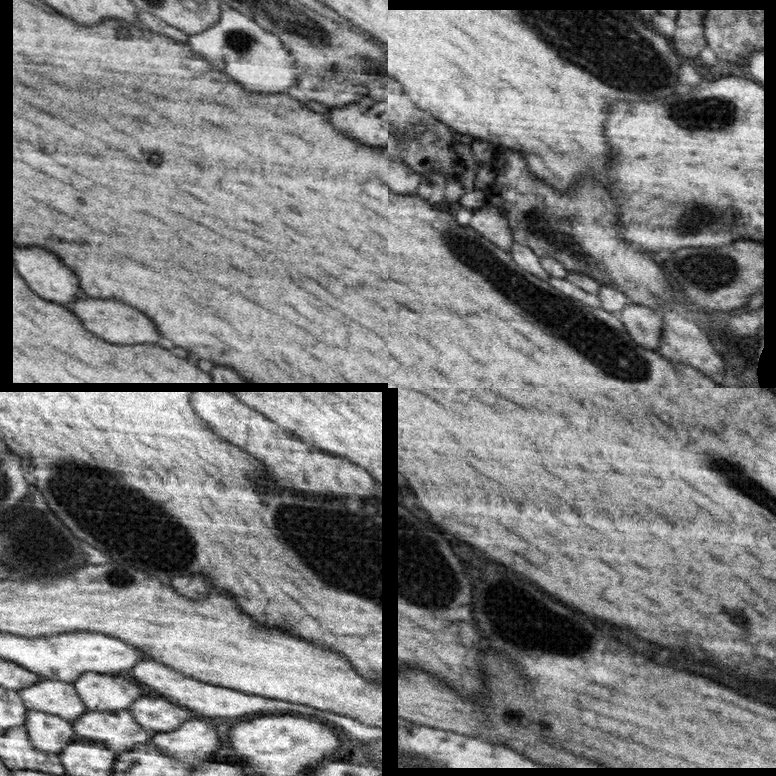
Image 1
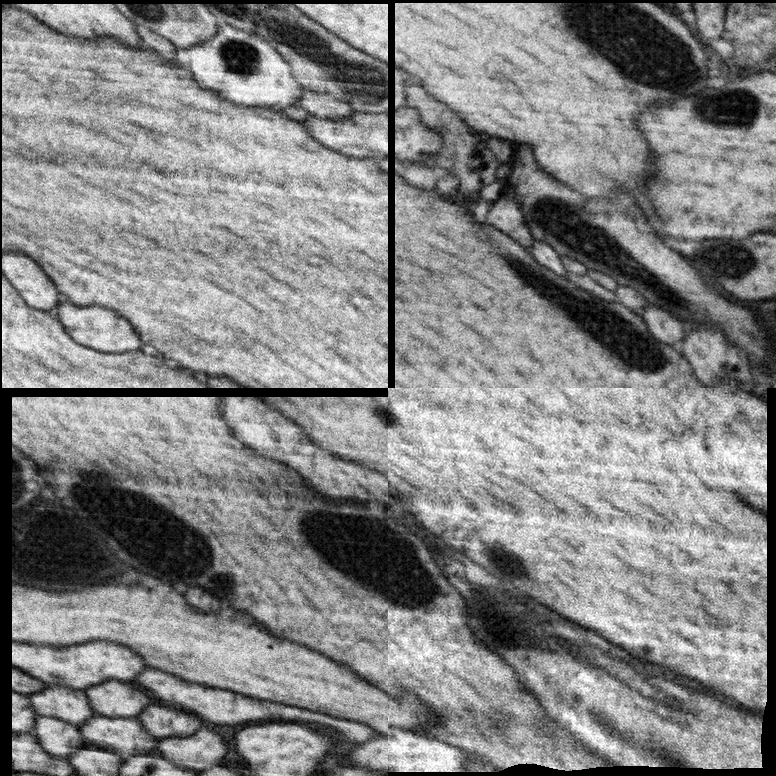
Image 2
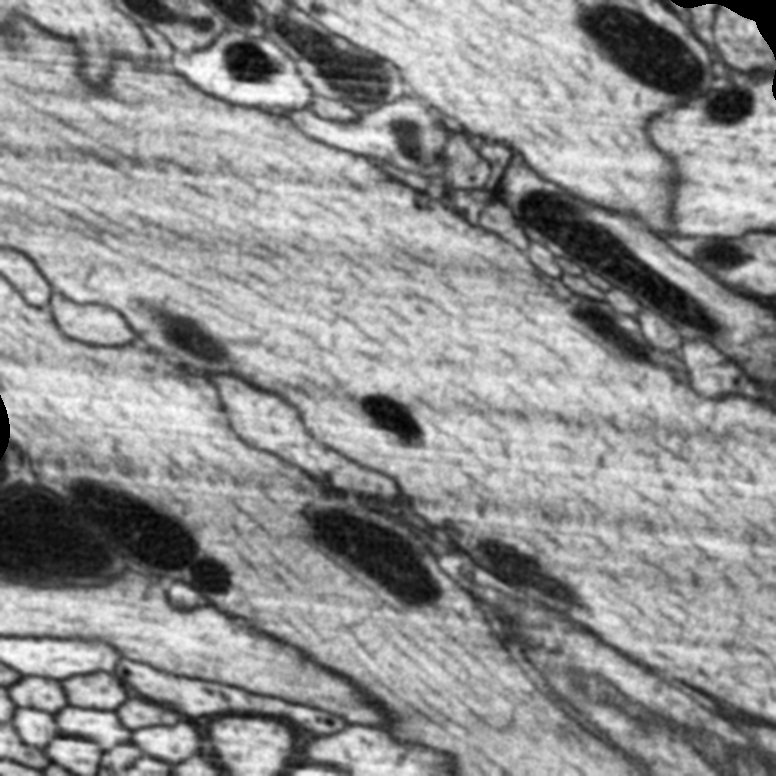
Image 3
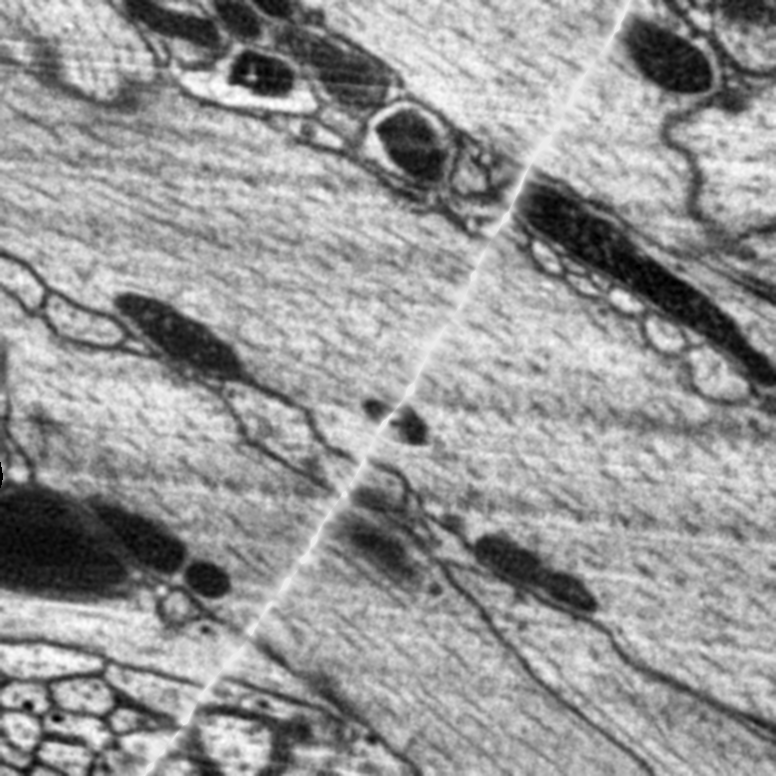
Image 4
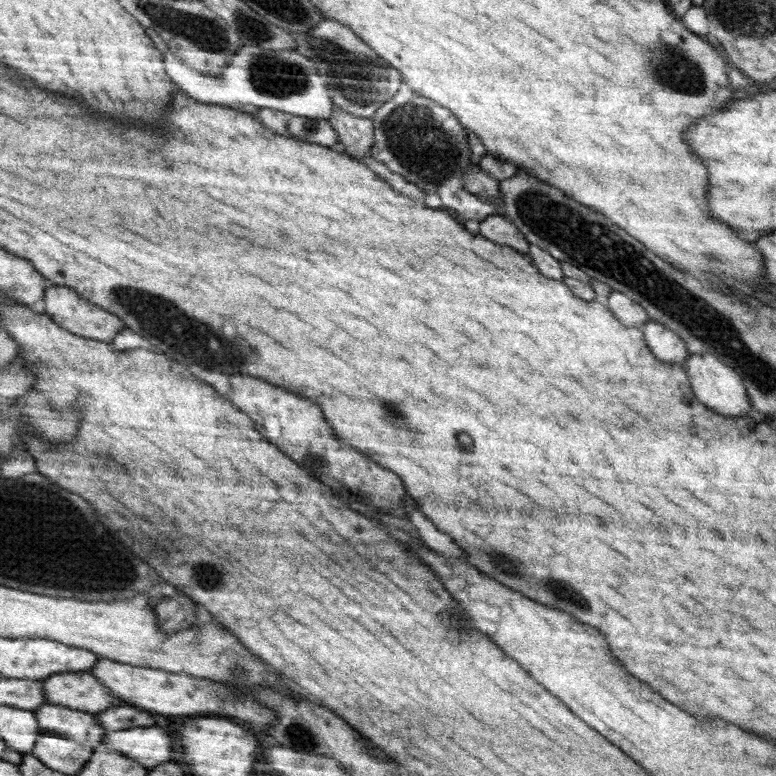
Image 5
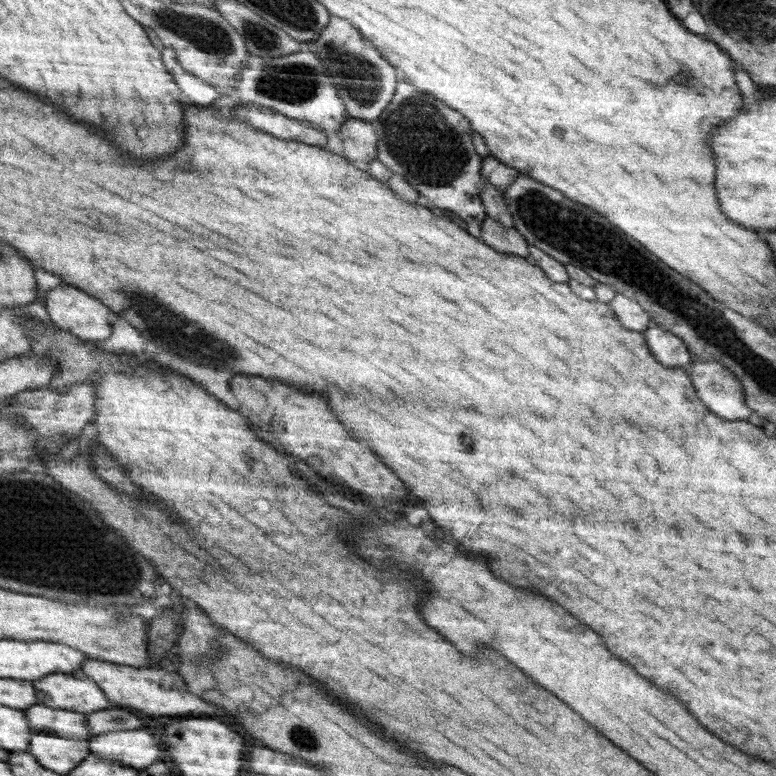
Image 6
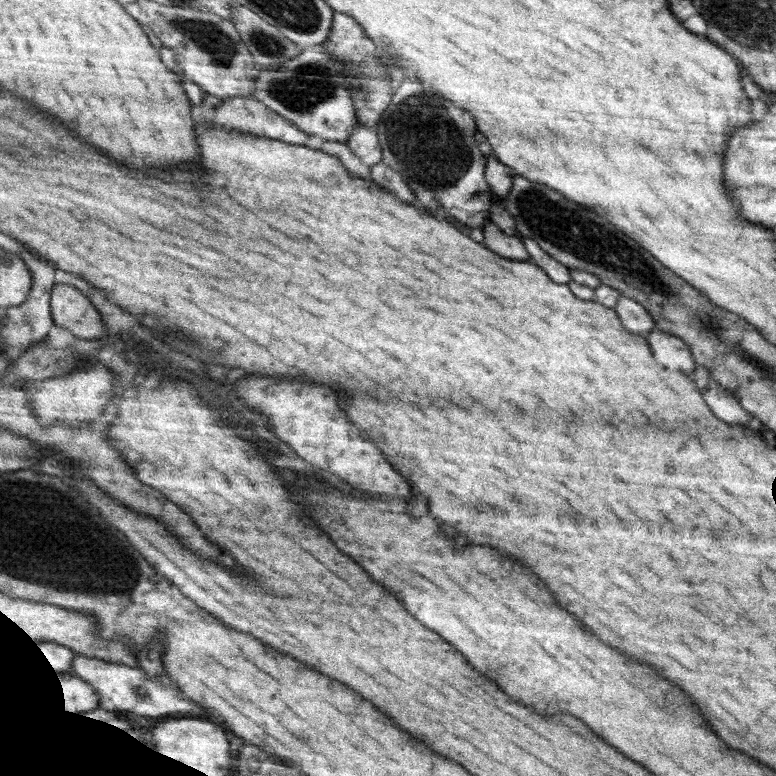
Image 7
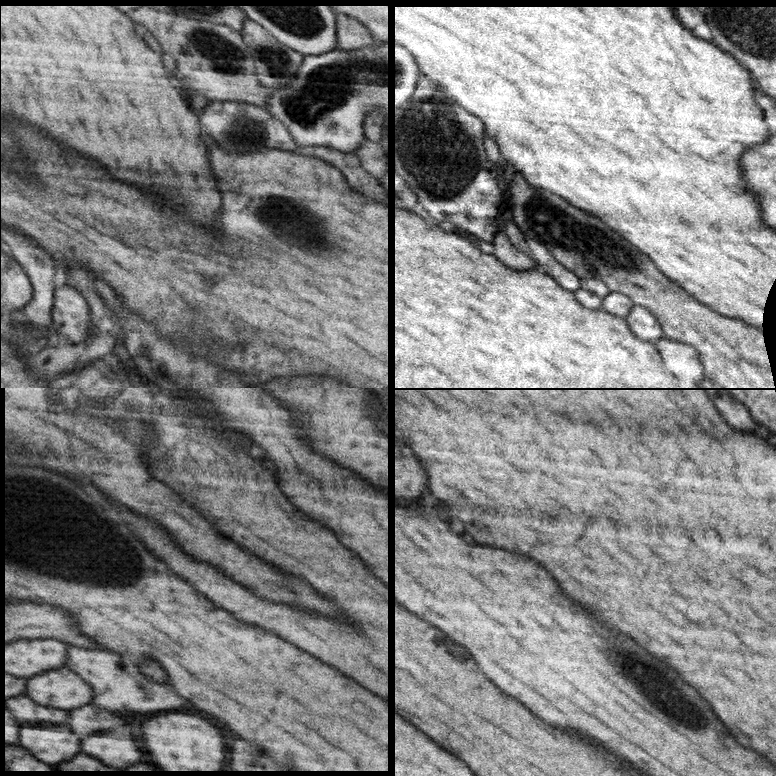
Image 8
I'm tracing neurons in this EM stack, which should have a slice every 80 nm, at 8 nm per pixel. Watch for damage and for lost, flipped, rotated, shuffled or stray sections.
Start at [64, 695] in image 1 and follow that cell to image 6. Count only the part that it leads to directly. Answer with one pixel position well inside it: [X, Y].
[21, 695]

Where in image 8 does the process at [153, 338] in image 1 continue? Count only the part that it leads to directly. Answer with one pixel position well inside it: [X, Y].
[72, 317]

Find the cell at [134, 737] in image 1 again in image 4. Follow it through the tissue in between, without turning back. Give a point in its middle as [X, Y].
[94, 732]

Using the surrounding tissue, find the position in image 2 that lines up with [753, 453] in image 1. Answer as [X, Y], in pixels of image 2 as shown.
[734, 456]

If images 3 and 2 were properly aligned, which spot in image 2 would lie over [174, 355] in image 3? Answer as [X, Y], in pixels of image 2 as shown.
[176, 358]

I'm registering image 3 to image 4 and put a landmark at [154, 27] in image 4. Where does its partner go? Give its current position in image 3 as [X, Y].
[156, 23]

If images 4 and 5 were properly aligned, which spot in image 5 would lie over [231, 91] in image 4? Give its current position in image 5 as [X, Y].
[233, 87]

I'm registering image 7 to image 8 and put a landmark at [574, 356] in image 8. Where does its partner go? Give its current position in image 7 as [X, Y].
[567, 350]

